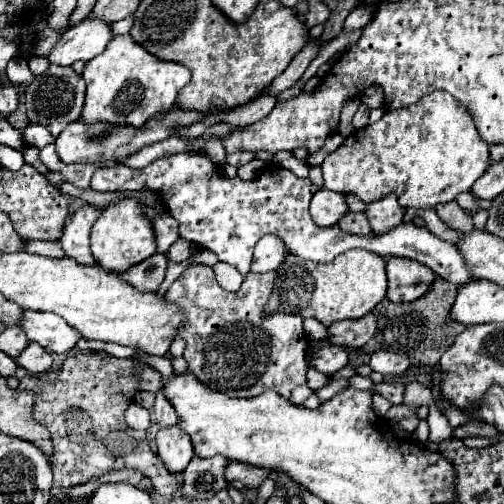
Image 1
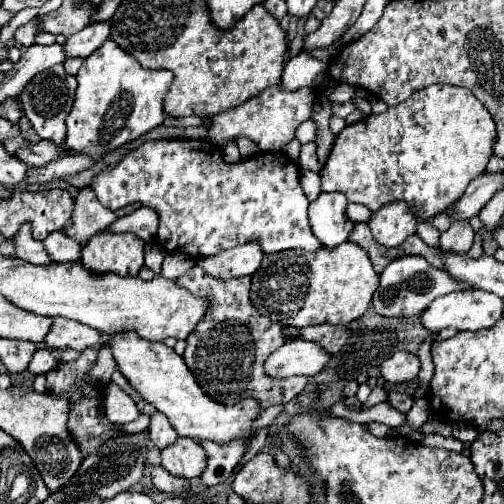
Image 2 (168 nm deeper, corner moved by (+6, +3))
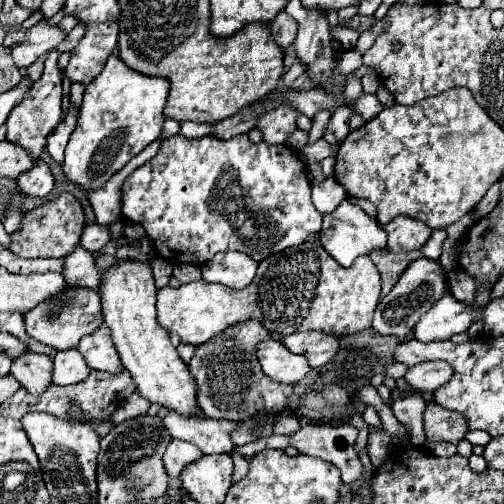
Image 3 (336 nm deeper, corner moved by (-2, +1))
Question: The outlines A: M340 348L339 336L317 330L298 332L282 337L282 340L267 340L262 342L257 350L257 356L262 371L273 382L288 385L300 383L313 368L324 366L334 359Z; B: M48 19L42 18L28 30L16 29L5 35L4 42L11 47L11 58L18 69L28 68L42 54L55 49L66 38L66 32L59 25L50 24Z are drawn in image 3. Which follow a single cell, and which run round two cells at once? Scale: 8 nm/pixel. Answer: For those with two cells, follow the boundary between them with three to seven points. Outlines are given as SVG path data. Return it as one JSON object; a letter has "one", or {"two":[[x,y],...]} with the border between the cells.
{"A":{"two":[[280,341],[292,351],[303,353],[312,368]]},"B":"one"}

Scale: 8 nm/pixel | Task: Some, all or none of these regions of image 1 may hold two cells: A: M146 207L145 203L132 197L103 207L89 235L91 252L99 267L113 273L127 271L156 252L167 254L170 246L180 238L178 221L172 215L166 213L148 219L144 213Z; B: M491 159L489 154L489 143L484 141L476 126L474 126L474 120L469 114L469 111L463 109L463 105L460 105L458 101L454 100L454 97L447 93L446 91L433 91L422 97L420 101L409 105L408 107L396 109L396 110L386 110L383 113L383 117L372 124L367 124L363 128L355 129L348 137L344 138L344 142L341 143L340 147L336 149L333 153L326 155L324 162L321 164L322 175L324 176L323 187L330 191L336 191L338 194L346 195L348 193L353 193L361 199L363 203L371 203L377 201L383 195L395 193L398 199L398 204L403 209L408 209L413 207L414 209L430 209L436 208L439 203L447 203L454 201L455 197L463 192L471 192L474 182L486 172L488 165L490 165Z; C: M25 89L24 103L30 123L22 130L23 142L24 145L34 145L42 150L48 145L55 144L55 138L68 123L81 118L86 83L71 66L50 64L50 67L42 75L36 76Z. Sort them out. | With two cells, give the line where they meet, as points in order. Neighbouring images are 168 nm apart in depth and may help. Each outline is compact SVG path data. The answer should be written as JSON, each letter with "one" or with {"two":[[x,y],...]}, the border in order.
{"A":{"two":[[151,219],[154,235],[156,251]]},"B":"one","C":{"two":[[30,123],[42,124],[55,137]]}}

